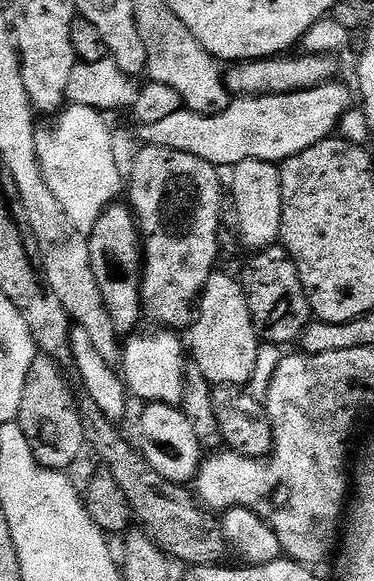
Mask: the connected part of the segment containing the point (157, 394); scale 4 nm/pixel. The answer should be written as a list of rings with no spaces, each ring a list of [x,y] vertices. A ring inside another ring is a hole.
[[[155,327],[152,333],[136,332],[126,338],[121,349],[121,376],[132,398],[140,397],[143,403],[178,406],[182,399],[185,370],[185,341],[178,332]]]

